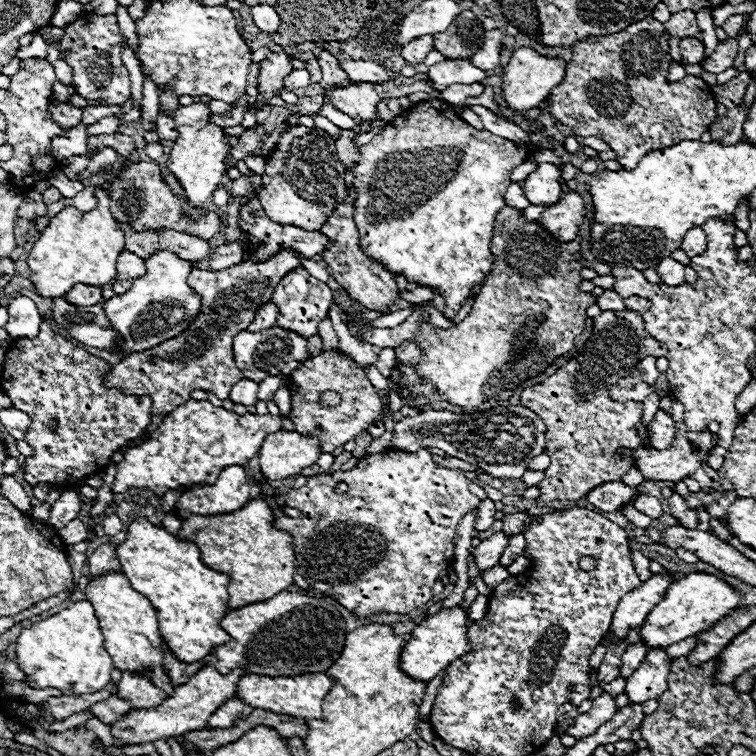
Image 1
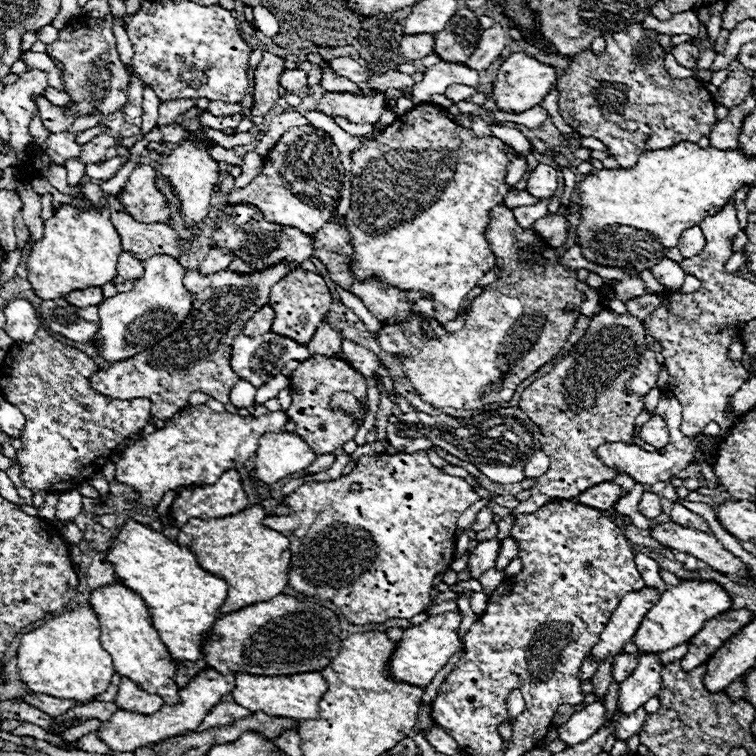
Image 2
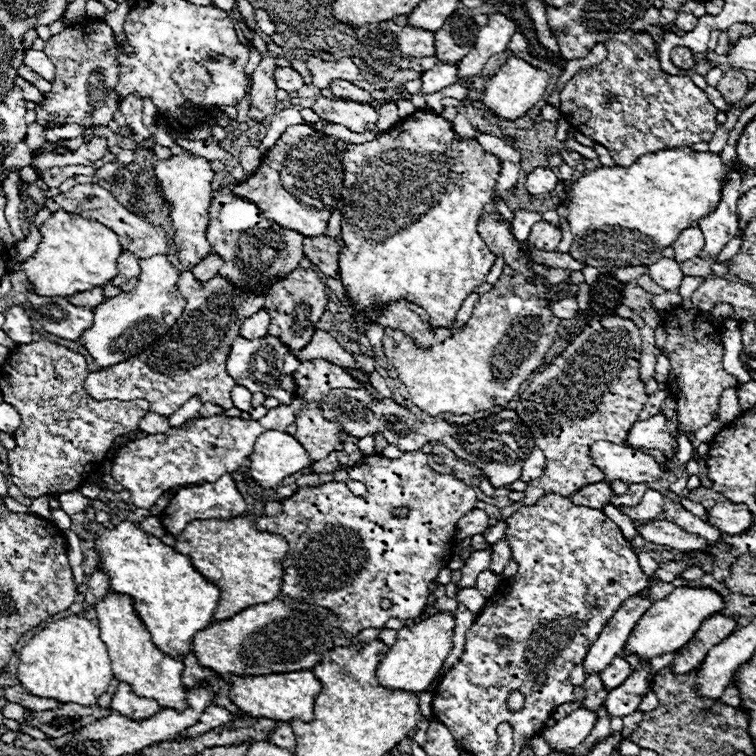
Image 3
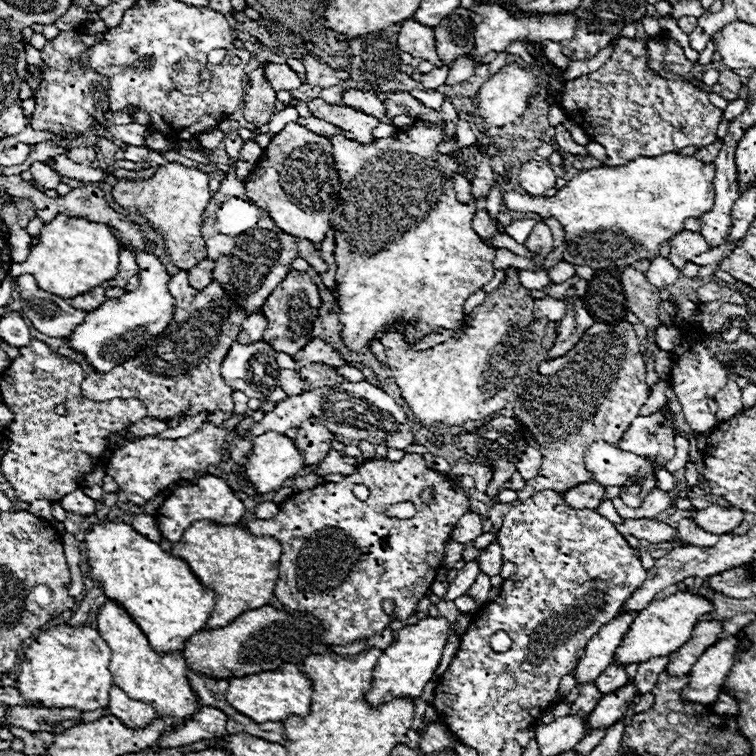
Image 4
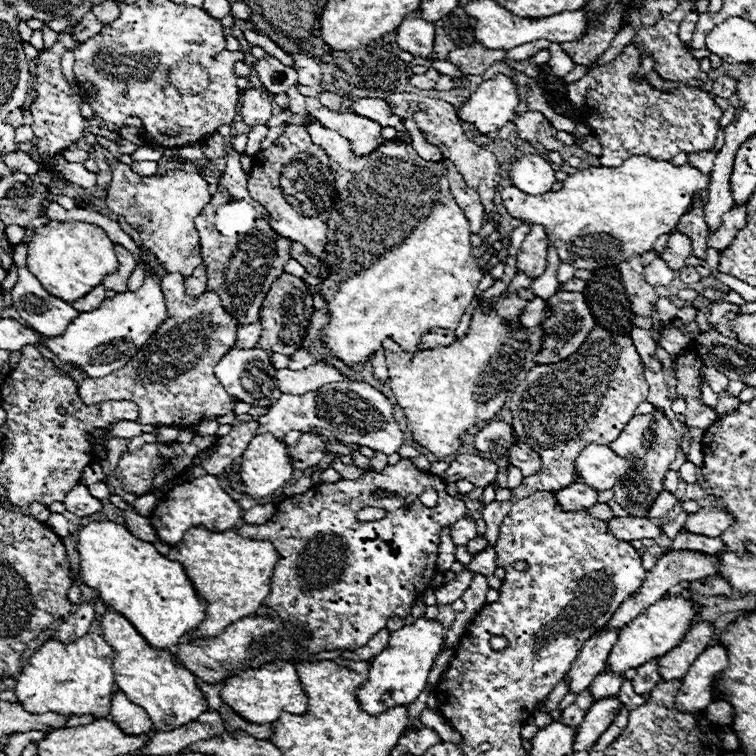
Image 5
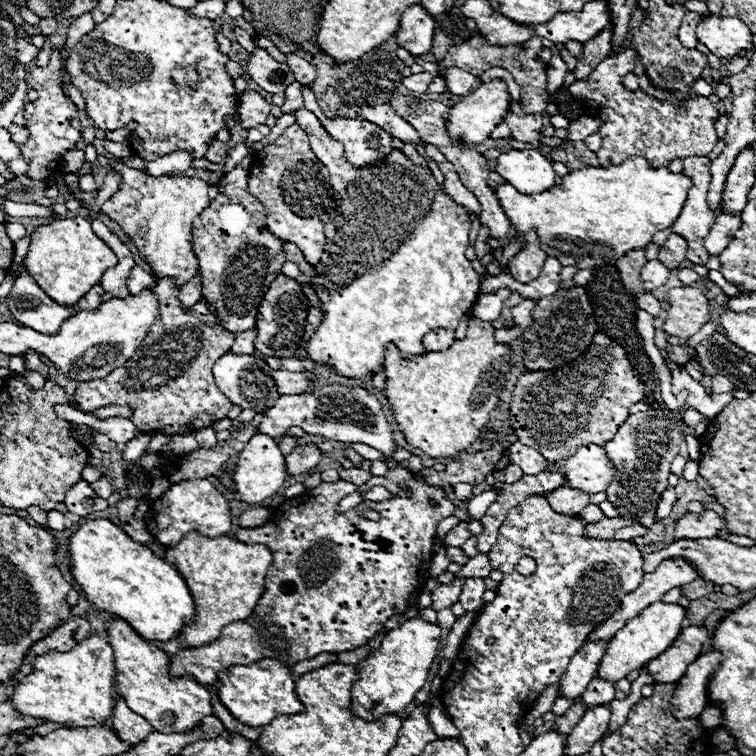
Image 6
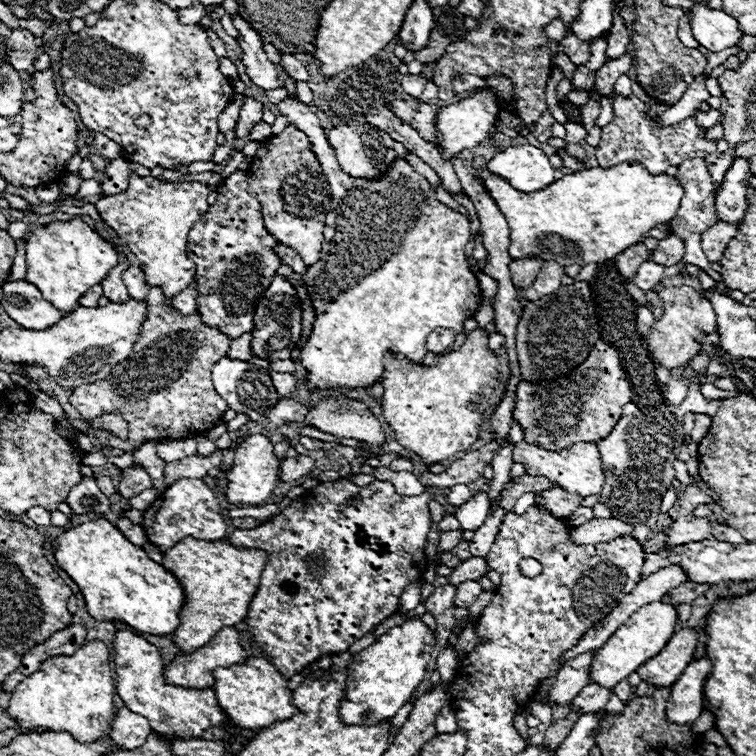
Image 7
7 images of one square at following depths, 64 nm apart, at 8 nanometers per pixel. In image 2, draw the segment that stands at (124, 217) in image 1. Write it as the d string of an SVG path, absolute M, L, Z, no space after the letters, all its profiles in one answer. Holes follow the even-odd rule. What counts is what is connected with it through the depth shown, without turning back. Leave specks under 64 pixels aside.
M140 164L132 170L128 176L126 186L120 190L118 200L124 206L124 210L136 220L136 222L172 222L170 200L158 190L154 168L148 164Z

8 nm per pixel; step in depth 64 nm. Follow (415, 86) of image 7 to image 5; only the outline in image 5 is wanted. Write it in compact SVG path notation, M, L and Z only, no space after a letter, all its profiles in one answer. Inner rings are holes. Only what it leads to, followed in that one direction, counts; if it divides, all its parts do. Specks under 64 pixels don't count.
M430 68L426 74L416 74L416 76L412 76L412 78L410 78L410 84L416 86L416 88L422 88L422 90L432 90L432 88L436 86L436 82L438 82L440 76L442 76L442 74L440 74L438 70Z

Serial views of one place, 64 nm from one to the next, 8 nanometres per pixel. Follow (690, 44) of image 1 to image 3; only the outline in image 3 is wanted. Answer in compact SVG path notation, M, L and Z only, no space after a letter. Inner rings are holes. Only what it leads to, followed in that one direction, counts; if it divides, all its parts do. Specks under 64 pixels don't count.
M678 46L672 50L672 62L682 68L682 70L690 70L694 64L696 64L696 58L694 58L694 52L690 48L684 48L684 46Z

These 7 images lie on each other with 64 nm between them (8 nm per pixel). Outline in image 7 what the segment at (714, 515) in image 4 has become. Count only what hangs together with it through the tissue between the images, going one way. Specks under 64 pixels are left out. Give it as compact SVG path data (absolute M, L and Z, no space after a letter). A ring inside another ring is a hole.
M682 516L672 522L670 534L668 534L668 546L676 544L688 544L696 540L704 540L712 534L712 524L708 518L696 518L696 516Z

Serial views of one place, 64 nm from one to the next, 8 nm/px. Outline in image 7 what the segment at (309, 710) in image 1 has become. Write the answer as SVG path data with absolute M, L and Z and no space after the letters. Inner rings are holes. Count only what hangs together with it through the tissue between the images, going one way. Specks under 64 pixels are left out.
M252 658L248 664L236 664L230 668L216 668L214 692L218 696L218 704L240 728L260 730L274 720L286 720L298 712L298 708L292 704L288 678L284 678L280 670L266 658Z

